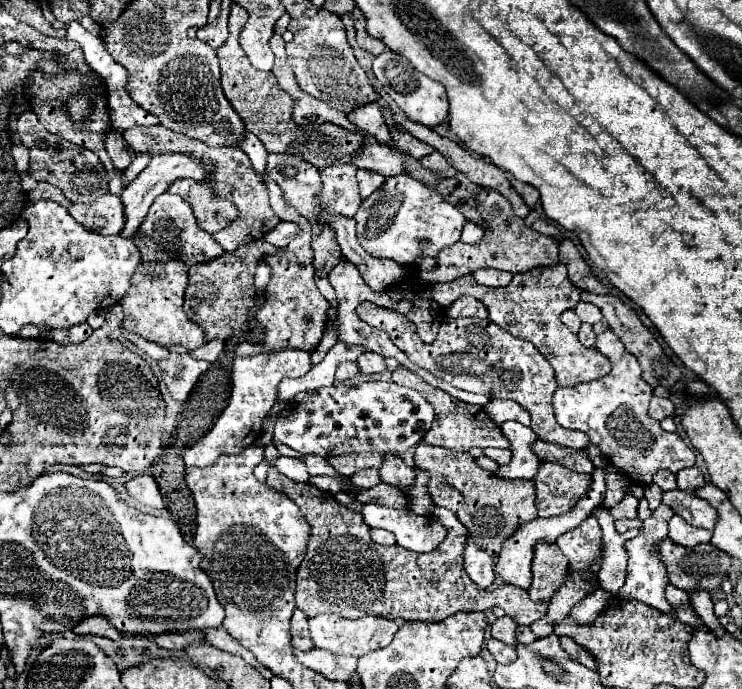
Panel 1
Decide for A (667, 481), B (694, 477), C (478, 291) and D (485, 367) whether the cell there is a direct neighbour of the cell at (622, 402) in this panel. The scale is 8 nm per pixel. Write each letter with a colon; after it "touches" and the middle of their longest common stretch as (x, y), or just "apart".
A: touches (659, 470)
B: touches (685, 468)
C: touches (595, 378)
D: touches (560, 423)

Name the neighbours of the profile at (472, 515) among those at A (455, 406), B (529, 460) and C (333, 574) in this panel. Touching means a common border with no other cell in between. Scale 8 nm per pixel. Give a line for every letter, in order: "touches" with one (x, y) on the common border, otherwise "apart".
A: touches (445, 447)
B: touches (513, 478)
C: touches (456, 518)

